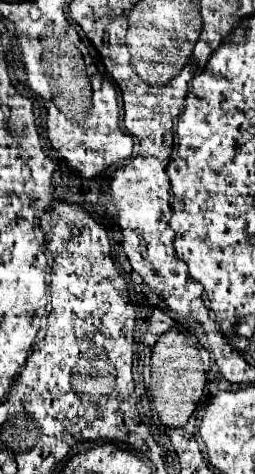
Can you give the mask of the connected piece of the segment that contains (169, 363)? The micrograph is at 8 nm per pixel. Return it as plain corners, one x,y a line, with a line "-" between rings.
169,329
159,337
151,355
151,395
154,407
161,417
161,423
167,427
181,427
189,421
199,401
205,395
207,373
202,357
209,353
201,346
197,347
197,337
191,331

